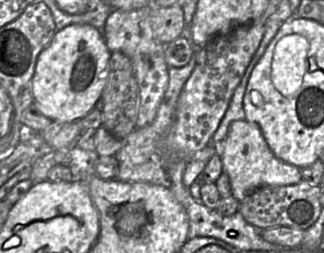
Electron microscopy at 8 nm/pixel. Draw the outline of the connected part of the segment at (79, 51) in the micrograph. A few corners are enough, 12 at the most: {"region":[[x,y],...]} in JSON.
{"region":[[87,24],[56,31],[32,96],[56,122],[95,108],[111,51]]}

